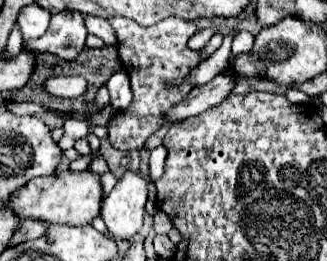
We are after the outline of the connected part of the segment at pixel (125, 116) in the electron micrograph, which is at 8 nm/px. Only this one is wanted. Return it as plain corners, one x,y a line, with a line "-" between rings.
114,17
110,23
118,35
118,51
126,73
130,75
134,101
128,109
118,111
116,117
108,123
108,139
112,147
130,153
142,149
146,139
162,127
160,119
168,115
168,107
174,107
180,103
180,99
184,99
184,95
188,95
188,91
192,91
190,83
168,83
174,79
184,79
188,71
200,63
198,53
186,45
188,39
196,33
196,25
182,19
162,19
152,27
142,27
136,21
128,21
126,17

